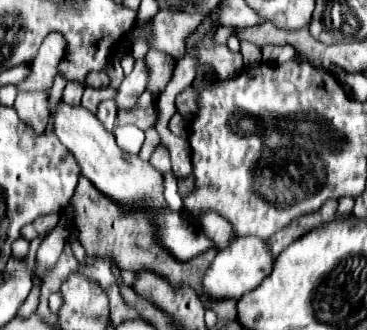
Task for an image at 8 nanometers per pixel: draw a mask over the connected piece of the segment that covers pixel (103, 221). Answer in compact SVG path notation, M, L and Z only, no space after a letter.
M80 176L74 196L70 198L70 206L74 210L74 222L78 228L78 240L84 246L86 254L92 258L106 258L120 270L154 270L170 280L170 284L186 282L198 292L198 284L208 264L214 260L216 248L206 250L206 254L198 254L190 262L178 262L170 258L158 242L154 242L154 226L150 226L150 218L146 214L138 214L138 210L122 210L122 206L114 206L88 178Z

